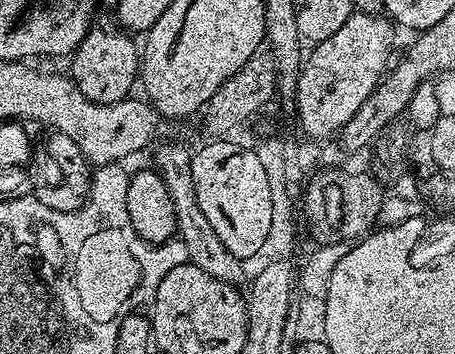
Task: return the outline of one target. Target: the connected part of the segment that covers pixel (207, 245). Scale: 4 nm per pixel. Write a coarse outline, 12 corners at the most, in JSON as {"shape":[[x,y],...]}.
{"shape":[[152,149],[171,194],[177,236],[189,263],[234,286],[246,265],[223,246],[199,207],[193,152]]}

